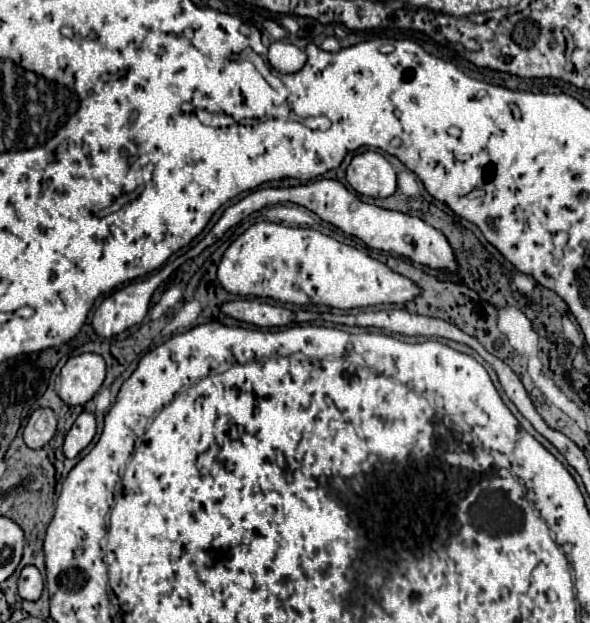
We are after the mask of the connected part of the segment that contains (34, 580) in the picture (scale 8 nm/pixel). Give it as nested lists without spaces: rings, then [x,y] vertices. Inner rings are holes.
[[[26,566],[20,572],[20,578],[18,578],[18,594],[24,600],[34,602],[34,600],[40,598],[42,588],[44,588],[44,580],[42,580],[42,574],[38,572],[38,568],[36,566]]]

